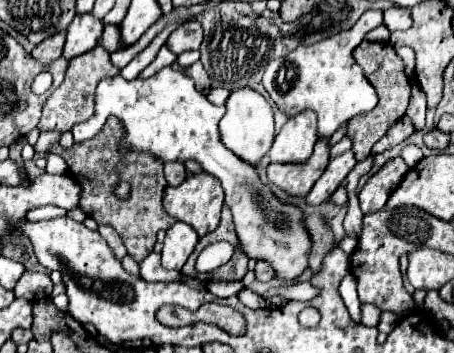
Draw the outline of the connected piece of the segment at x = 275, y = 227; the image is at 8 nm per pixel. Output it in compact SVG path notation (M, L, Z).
M164 68L152 78L124 80L122 76L104 78L96 88L94 116L72 128L74 142L94 138L108 116L116 116L126 128L124 146L150 152L164 162L196 160L204 172L216 176L224 188L224 204L232 210L236 222L238 248L252 260L270 264L276 278L294 282L308 268L312 250L310 232L304 226L304 214L292 204L280 202L272 190L260 182L254 166L242 162L220 142L218 122L224 116L224 106L214 106L204 94L194 88L194 80L174 68Z

